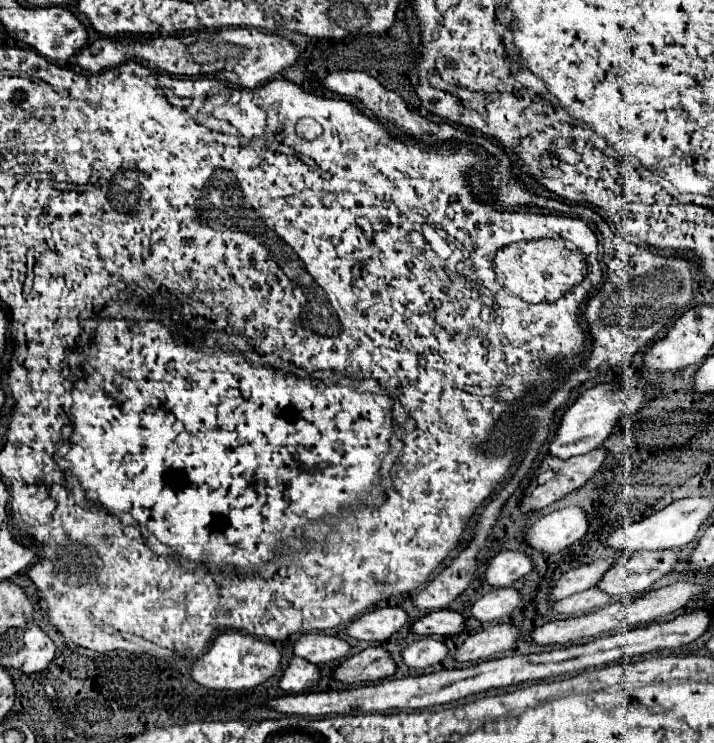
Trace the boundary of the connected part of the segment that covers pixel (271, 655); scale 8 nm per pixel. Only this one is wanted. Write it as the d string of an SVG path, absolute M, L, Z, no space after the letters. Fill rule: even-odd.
M224 631L216 635L212 647L202 657L196 659L196 663L192 665L192 679L208 689L228 689L228 691L250 689L276 675L280 671L280 659L282 655L272 643L260 641L240 631Z

